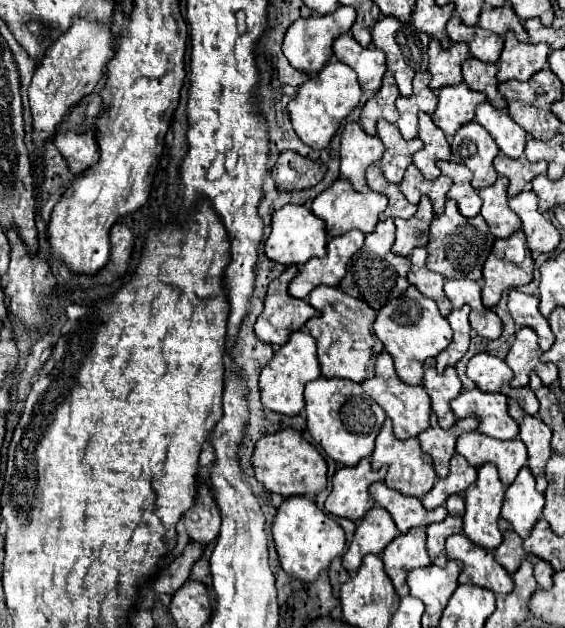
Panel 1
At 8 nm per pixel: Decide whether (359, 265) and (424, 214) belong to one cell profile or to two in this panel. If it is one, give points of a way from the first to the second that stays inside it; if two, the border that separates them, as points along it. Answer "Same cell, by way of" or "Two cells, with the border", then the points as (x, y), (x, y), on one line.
Two cells, with the border (394, 220), (396, 225), (396, 235), (395, 242), (392, 246), (393, 253), (396, 253), (397, 255), (403, 257), (409, 257)

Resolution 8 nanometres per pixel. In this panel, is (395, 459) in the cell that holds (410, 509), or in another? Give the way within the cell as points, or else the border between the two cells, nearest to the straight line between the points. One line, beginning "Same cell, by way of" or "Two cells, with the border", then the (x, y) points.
Two cells, with the border (384, 483), (387, 487), (389, 487), (389, 489), (398, 491), (403, 495), (418, 497), (420, 500), (422, 500)

